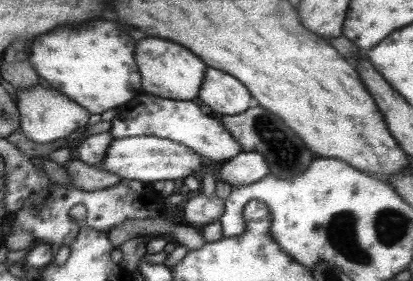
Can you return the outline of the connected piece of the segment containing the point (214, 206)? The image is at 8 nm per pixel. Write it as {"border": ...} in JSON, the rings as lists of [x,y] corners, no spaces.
{"border":[[[218,196],[193,197],[184,206],[184,224],[202,228],[219,220],[225,210],[225,200]]]}

